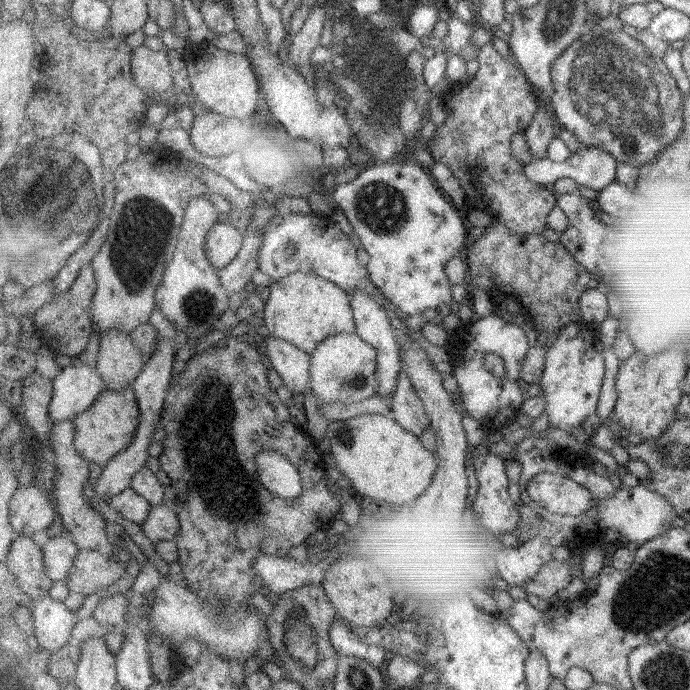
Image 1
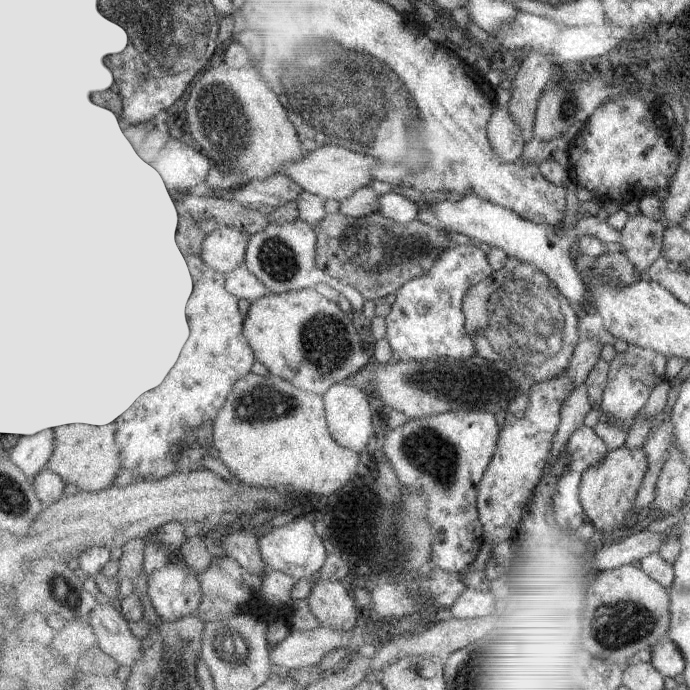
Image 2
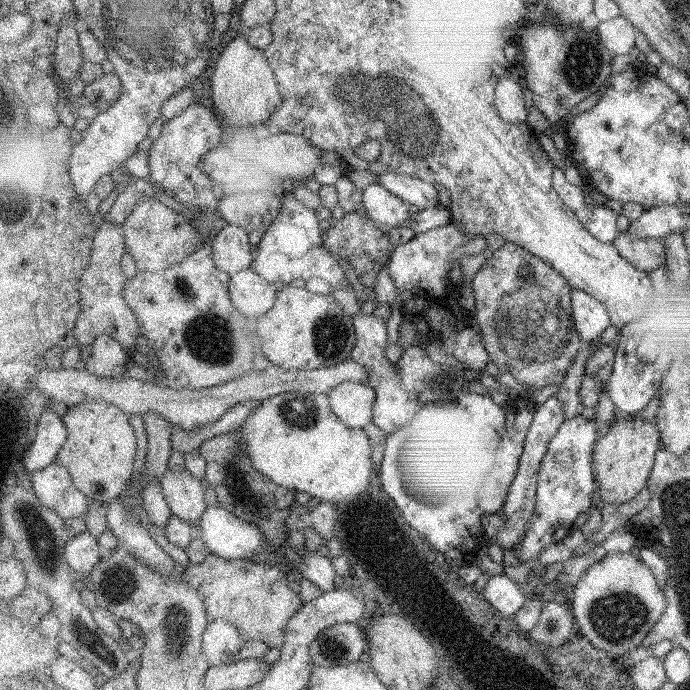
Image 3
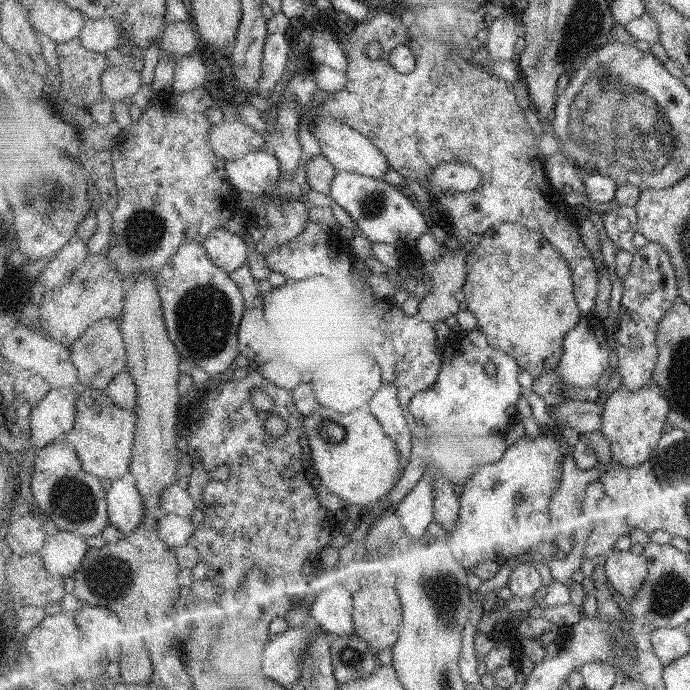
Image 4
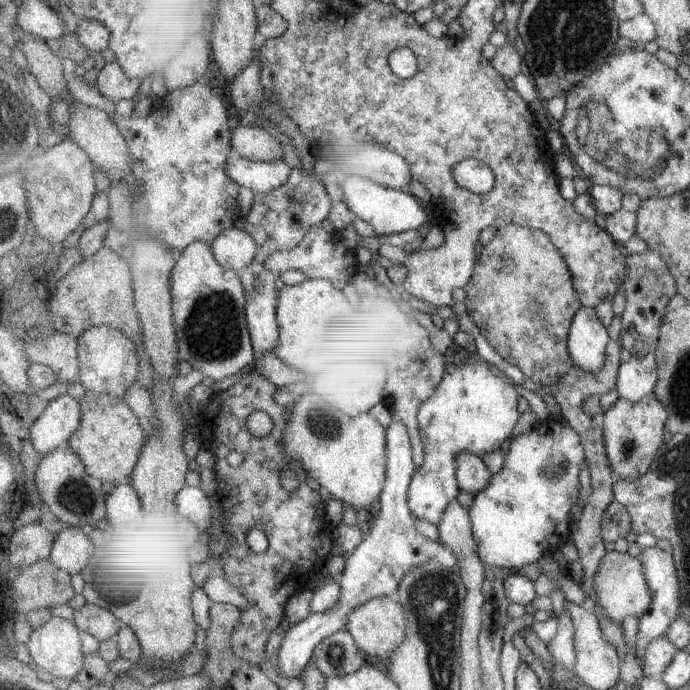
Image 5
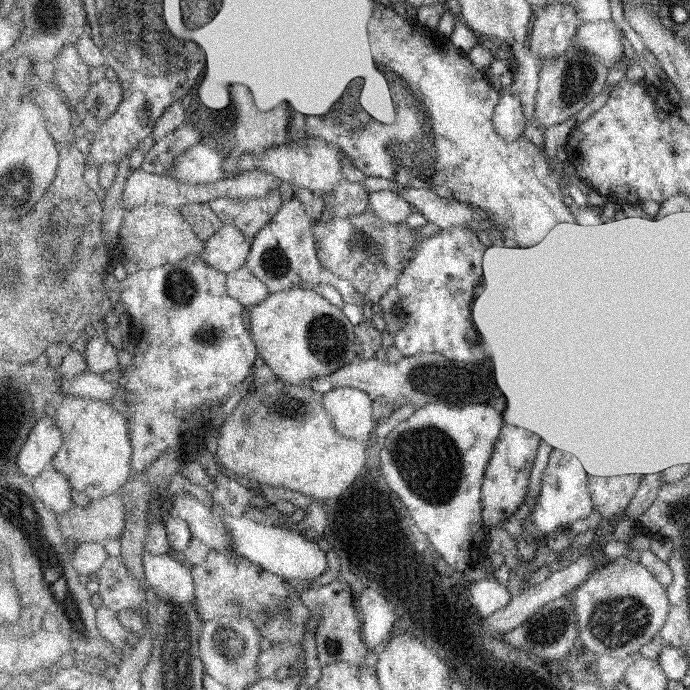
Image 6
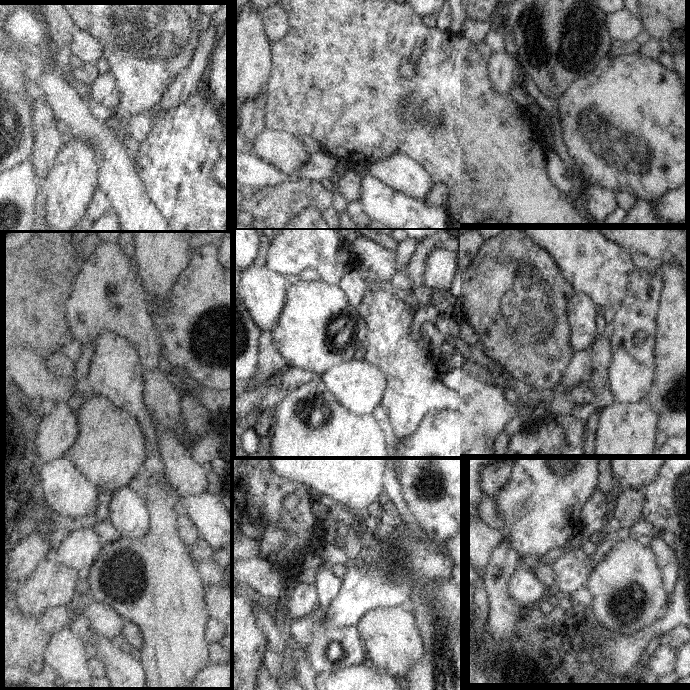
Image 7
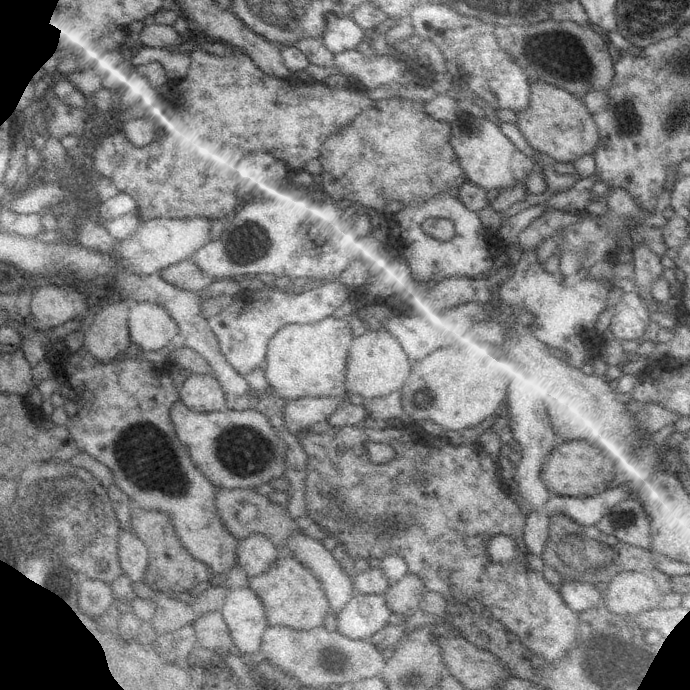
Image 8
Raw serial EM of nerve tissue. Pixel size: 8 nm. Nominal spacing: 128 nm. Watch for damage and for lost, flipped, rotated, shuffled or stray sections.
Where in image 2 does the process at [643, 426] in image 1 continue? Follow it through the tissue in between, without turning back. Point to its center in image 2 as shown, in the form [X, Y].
[609, 492]

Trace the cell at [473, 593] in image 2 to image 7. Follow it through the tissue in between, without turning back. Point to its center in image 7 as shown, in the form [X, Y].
[525, 587]

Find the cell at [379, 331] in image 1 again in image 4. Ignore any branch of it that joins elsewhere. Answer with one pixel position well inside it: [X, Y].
[385, 406]

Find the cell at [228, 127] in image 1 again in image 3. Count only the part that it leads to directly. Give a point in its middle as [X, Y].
[296, 158]

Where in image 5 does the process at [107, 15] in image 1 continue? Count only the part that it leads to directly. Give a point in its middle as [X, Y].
[36, 17]

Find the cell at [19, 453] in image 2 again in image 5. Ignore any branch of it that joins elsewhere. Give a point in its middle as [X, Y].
[61, 421]

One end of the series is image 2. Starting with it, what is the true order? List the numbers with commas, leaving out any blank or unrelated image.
2, 6, 3, 7, 5, 4, 8, 1

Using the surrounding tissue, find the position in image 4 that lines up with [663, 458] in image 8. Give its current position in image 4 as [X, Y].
[430, 678]

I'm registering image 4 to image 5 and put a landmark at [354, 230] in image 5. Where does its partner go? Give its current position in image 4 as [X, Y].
[349, 231]

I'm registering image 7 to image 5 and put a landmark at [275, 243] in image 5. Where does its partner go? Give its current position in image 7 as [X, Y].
[281, 238]

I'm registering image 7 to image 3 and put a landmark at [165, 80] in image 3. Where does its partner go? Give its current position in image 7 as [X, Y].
[161, 85]

